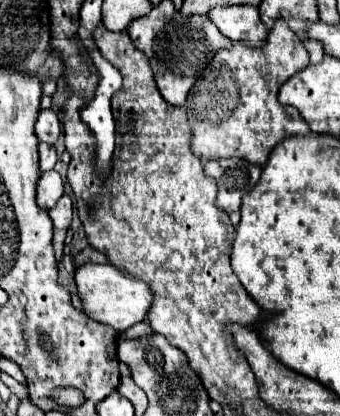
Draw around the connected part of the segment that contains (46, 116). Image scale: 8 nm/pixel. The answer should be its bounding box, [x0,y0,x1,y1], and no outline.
[36,110,60,144]

